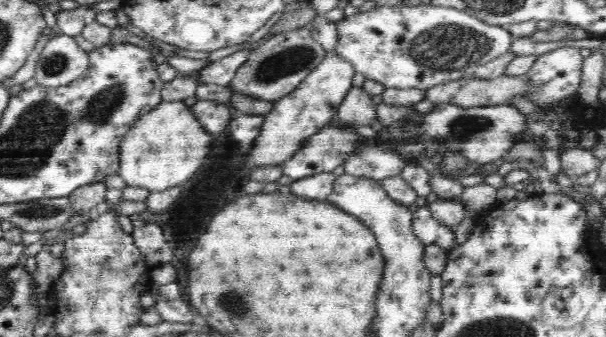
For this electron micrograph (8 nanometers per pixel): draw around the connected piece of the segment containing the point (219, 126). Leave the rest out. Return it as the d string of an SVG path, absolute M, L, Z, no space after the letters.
M197 100L191 108L196 113L197 120L214 135L228 129L229 122L237 115L227 105L212 100Z

